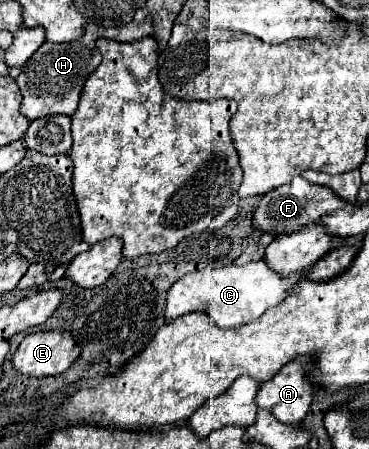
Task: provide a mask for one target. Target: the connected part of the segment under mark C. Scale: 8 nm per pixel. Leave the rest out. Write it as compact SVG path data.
M265 261L247 263L243 267L239 267L235 263L217 267L217 269L205 267L201 271L193 271L189 275L181 277L179 281L175 281L171 285L171 289L167 291L167 301L165 301L165 317L167 317L167 321L171 321L171 319L177 319L191 311L207 311L211 315L213 323L221 329L251 323L265 309L283 301L287 291L291 291L301 277L305 277L305 271L283 279L281 275L271 271L265 265Z

